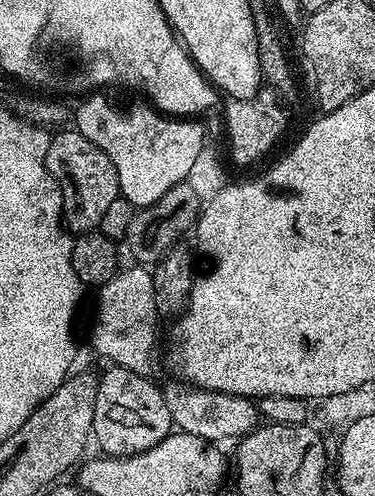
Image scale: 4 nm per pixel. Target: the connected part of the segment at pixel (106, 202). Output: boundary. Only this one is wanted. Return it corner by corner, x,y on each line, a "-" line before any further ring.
69,130
50,139
45,165
61,191
61,218
66,229
73,234
94,231
100,225
103,213
111,207
111,202
121,196
119,178
115,174
115,166
111,166
111,158
107,158
95,142
87,142
83,134

